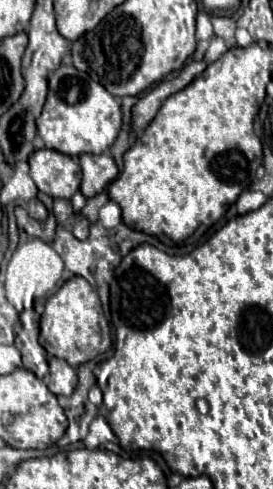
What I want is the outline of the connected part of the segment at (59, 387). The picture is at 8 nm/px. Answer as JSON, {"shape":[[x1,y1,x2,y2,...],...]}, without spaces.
{"shape":[[49,357,49,375,45,383,55,395,71,395,75,389,75,369,63,359]]}

